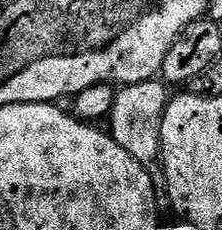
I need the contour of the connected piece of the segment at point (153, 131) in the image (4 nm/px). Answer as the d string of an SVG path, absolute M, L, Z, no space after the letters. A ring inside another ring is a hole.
M161 79L123 85L115 96L114 106L108 117L109 133L128 154L135 158L154 182L157 205L167 203L164 170L160 158L161 122L170 99L167 85ZM168 91L168 92L167 92Z

